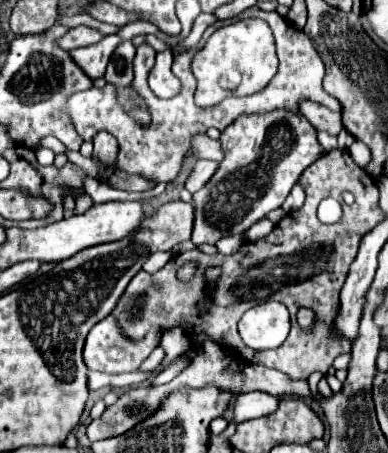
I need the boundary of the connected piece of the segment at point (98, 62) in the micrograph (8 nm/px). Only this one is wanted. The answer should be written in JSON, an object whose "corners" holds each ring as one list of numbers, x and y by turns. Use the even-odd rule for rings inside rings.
{"corners":[[105,36,105,40,99,40,97,44,91,44,91,46,85,46,85,48,71,50,69,54,73,56,73,60,77,60,77,66,91,80,97,80,105,74,109,56,113,54,113,50,117,48,119,42,121,42,119,36]]}

